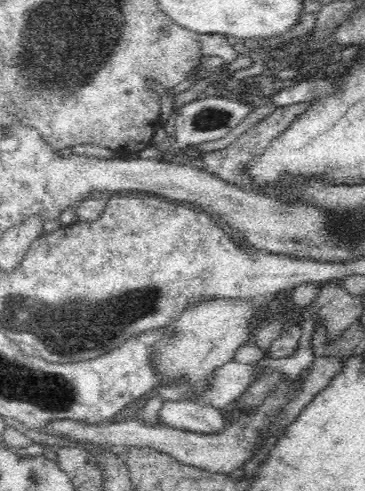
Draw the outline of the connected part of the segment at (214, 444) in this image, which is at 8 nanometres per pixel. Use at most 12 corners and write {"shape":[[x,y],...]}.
{"shape":[[280,384],[260,408],[216,434],[112,423],[47,422],[77,442],[150,447],[177,462],[230,474],[295,390]]}

